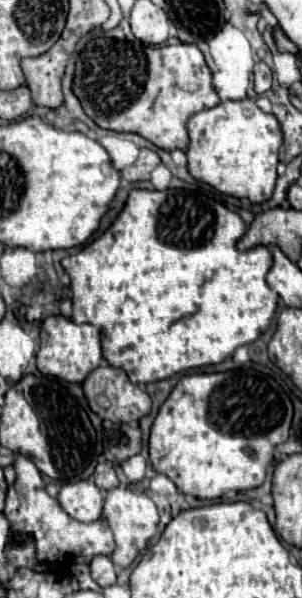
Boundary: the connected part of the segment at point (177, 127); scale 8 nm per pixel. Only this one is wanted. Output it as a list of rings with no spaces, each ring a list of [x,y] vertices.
[[[94,37],[80,51],[80,57],[76,61],[72,91],[80,99],[84,113],[98,127],[108,131],[118,131],[118,133],[142,135],[144,139],[148,139],[150,143],[154,143],[156,147],[164,151],[186,149],[188,145],[186,121],[190,119],[190,115],[220,103],[212,87],[212,73],[204,61],[204,55],[192,43],[150,47],[140,41],[130,43],[130,41],[118,41],[112,37]]]

